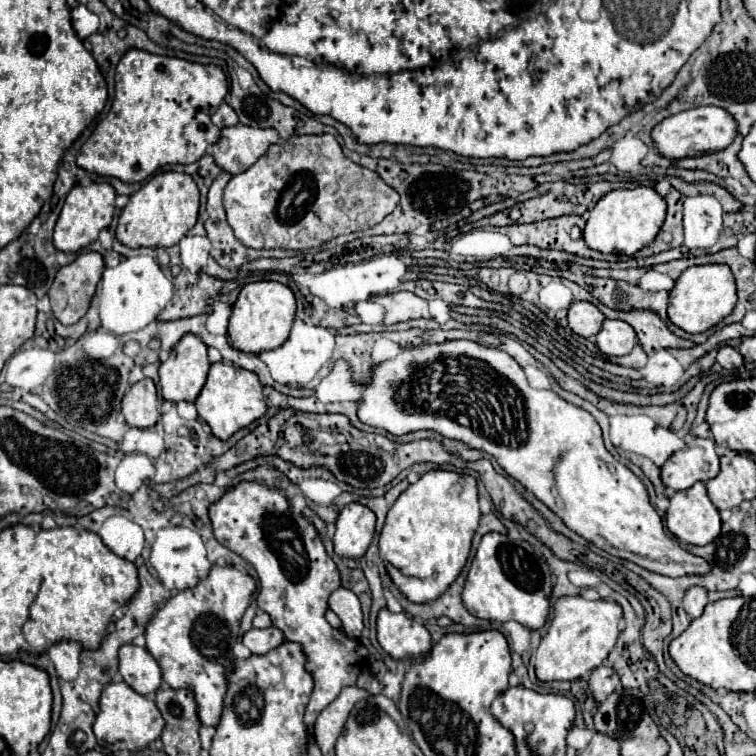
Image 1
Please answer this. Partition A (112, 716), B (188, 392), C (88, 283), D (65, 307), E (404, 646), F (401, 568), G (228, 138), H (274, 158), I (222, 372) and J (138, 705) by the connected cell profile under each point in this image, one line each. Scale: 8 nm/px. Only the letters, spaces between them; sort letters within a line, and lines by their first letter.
A J
B
C D
E
F
G
H
I

